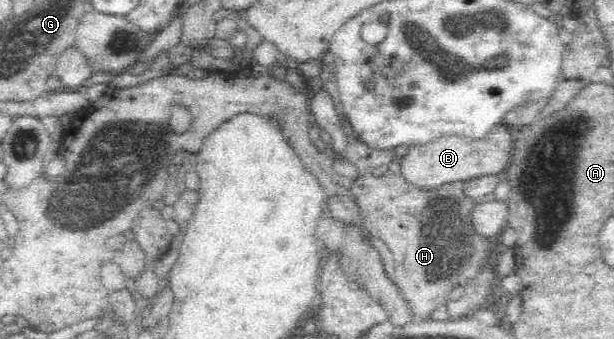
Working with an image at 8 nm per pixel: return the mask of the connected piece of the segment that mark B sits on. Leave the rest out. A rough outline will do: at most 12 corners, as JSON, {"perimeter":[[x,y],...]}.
{"perimeter":[[513,129],[411,146],[402,176],[417,187],[501,175]]}

